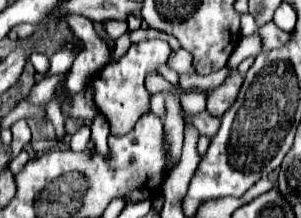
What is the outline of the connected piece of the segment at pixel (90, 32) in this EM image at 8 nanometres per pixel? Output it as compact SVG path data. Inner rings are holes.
M73 16L73 18L65 18L65 20L83 44L83 48L67 74L66 87L71 92L81 92L83 86L87 84L87 80L97 70L101 70L101 66L105 66L111 60L113 48L109 48L107 40L103 40L97 34L97 30L89 18Z

